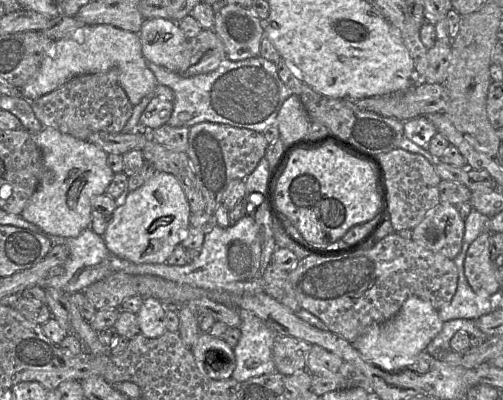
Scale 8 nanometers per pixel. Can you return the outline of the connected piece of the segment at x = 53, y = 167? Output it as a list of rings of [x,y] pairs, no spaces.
[[[43,127],[39,132],[31,134],[42,153],[44,174],[20,216],[38,226],[46,235],[76,237],[90,226],[92,199],[97,195],[105,194],[114,177],[114,172],[107,164],[108,154],[97,145],[61,133],[51,127]]]

